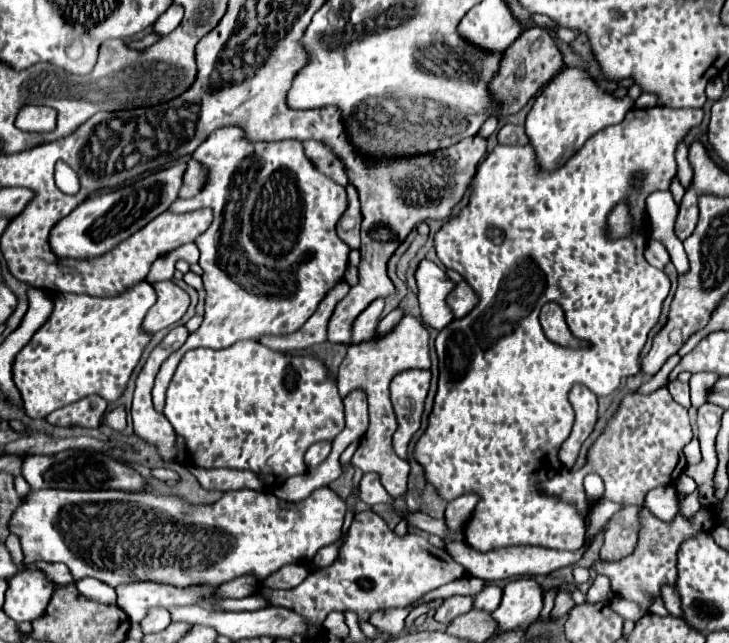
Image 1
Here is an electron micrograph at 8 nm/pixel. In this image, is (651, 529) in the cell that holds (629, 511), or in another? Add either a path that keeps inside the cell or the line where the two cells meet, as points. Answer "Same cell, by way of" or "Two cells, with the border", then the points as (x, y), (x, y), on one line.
Two cells, with the border (600, 560), (619, 562), (632, 555), (639, 542), (639, 533), (641, 532), (639, 513), (641, 513), (642, 508)

